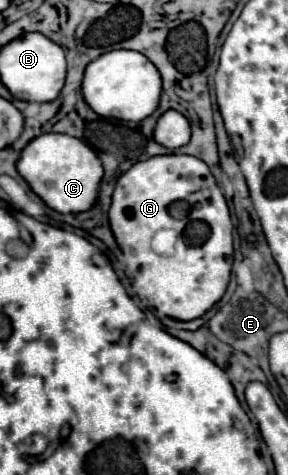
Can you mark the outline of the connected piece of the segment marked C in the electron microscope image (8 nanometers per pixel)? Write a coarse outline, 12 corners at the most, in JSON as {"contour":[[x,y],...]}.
{"contour":[[40,134],[16,168],[60,214],[88,210],[104,174],[68,134]]}

